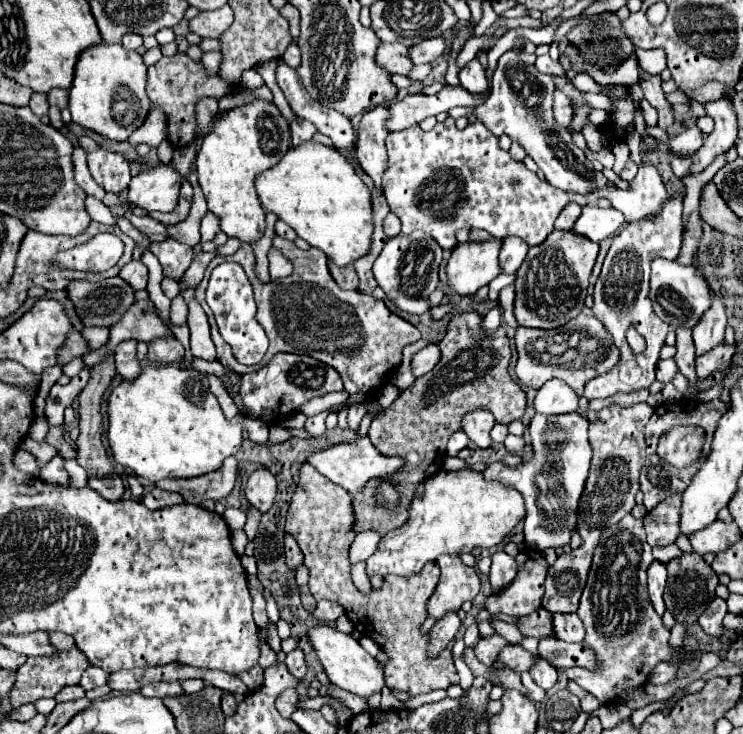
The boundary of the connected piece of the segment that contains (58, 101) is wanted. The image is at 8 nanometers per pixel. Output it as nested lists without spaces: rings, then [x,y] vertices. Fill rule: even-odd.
[[[52,89],[48,93],[48,101],[50,101],[50,105],[66,109],[68,107],[68,91],[66,89]]]

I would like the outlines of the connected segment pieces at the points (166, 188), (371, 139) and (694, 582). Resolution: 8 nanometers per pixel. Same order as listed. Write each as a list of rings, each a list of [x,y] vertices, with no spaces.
[[[158,165],[132,177],[128,203],[150,211],[170,213],[178,205],[178,193],[184,177],[172,165]]]
[[[380,105],[380,107],[364,113],[364,117],[360,119],[360,125],[358,125],[358,141],[356,141],[358,163],[364,169],[364,173],[368,173],[372,177],[378,191],[382,191],[380,179],[382,179],[382,173],[388,163],[386,145],[384,145],[384,139],[388,135],[388,131],[384,127],[386,117],[388,117],[386,105]]]
[[[684,553],[682,557],[670,561],[668,565],[668,583],[664,591],[664,603],[666,609],[674,615],[676,623],[696,623],[698,617],[708,609],[712,599],[716,597],[716,587],[718,587],[718,575],[712,571],[712,567],[698,555],[698,553]]]

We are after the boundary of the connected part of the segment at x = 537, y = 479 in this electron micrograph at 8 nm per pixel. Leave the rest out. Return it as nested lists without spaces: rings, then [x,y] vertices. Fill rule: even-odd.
[[[536,413],[528,425],[530,443],[534,457],[520,467],[509,467],[502,462],[488,465],[484,471],[486,479],[502,481],[518,489],[526,501],[526,519],[524,519],[524,535],[526,545],[538,551],[546,549],[562,549],[570,543],[572,531],[576,531],[578,523],[578,503],[588,479],[592,447],[588,441],[588,419],[574,413],[564,415],[542,415]]]

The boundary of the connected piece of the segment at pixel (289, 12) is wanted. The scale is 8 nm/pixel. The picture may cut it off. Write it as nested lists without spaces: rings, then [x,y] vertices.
[[[287,2],[286,5],[280,9],[280,13],[288,21],[290,33],[292,33],[292,37],[294,37],[294,41],[296,41],[298,35],[300,35],[299,11]]]

